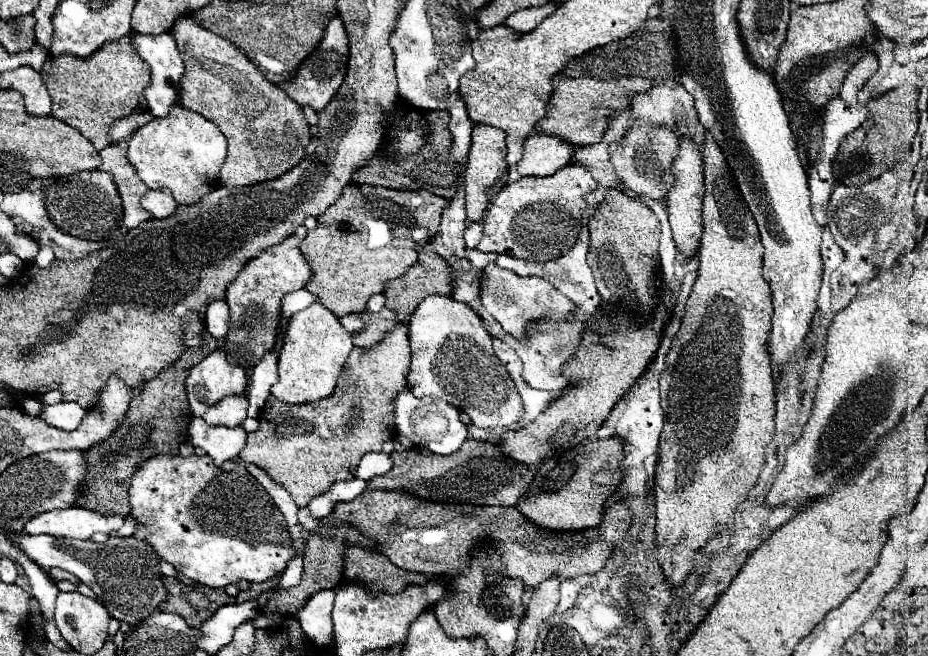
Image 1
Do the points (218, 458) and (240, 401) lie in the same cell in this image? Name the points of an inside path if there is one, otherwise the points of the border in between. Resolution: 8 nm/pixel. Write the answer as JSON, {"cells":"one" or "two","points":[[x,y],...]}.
{"cells":"two","points":[[203,417],[203,420],[209,426],[226,426],[227,428],[236,428],[237,426],[242,426]]}

